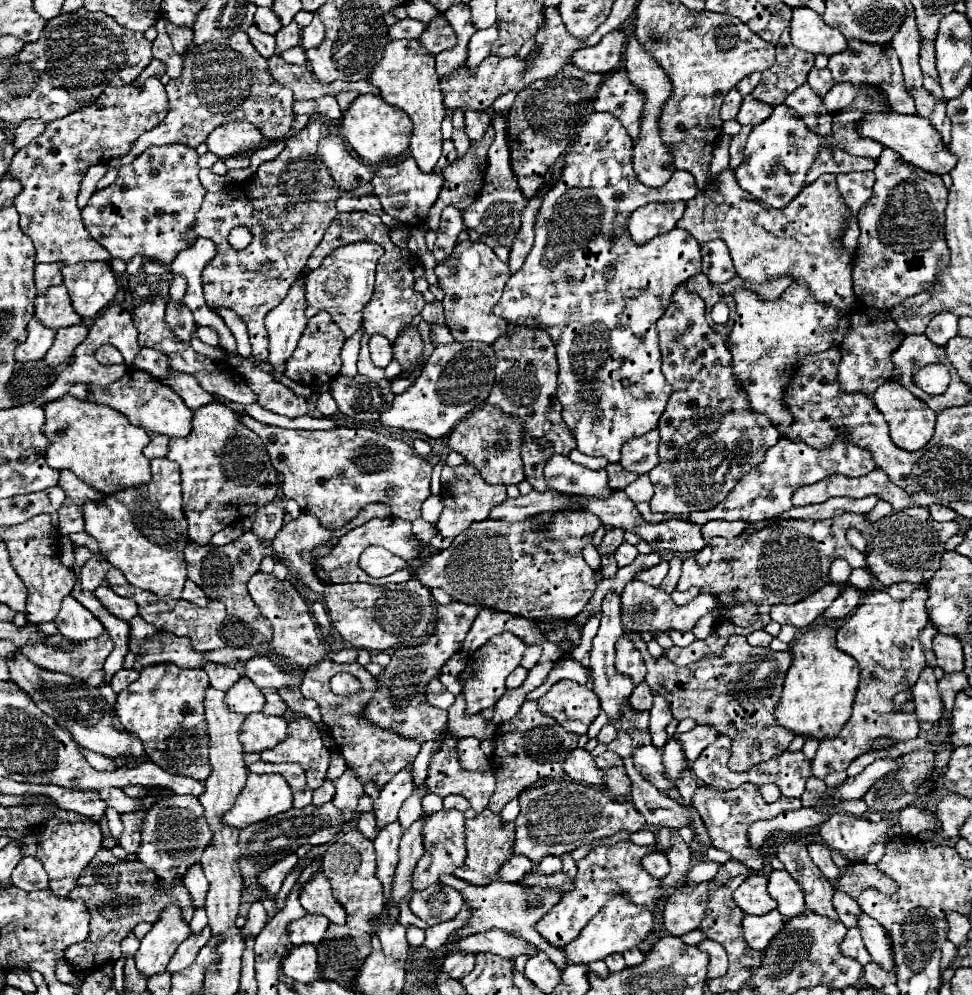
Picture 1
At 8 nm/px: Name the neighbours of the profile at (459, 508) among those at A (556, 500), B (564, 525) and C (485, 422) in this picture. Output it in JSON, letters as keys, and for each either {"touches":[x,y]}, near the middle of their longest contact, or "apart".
{"A":{"touches":[493,507]},"B":{"touches":[469,526]},"C":{"touches":[483,477]}}

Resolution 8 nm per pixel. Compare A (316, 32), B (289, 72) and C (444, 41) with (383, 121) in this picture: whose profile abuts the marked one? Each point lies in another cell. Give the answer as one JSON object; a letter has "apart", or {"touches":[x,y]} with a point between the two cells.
{"A":"apart","B":{"touches":[370,93]},"C":"apart"}

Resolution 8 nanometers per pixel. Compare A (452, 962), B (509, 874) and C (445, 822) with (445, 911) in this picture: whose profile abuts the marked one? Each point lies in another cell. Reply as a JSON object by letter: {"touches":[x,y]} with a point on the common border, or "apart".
{"A":"apart","B":"apart","C":{"touches":[426,887]}}

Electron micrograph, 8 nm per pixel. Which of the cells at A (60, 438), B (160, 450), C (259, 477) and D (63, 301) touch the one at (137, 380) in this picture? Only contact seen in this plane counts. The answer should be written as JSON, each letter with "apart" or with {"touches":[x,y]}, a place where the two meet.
{"A":{"touches":[121,413]},"B":{"touches":[160,434]},"C":{"touches":[189,432]},"D":"apart"}

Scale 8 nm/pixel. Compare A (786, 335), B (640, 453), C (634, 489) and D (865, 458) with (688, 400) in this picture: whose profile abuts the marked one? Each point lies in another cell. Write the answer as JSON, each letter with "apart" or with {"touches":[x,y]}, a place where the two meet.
{"A":{"touches":[735,375]},"B":{"touches":[658,451]},"C":{"touches":[652,486]},"D":{"touches":[739,480]}}

